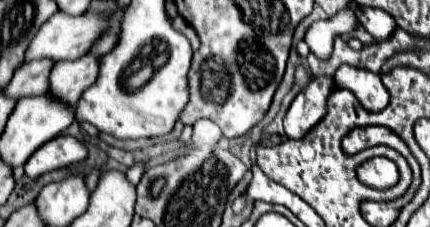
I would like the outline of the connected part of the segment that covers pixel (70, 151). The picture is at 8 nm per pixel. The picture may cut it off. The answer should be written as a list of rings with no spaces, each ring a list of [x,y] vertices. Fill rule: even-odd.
[[[58,135],[44,143],[30,161],[24,165],[24,171],[30,179],[36,179],[48,171],[56,171],[74,163],[80,163],[88,157],[88,149],[84,141],[72,137],[72,135]]]

